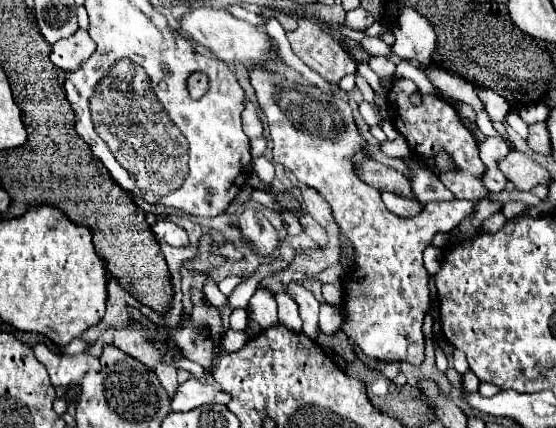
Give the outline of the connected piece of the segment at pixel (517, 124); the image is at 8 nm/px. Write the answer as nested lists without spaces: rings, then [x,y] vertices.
[[[507,114],[507,124],[509,124],[521,138],[527,136],[527,124],[521,120],[519,114]]]

